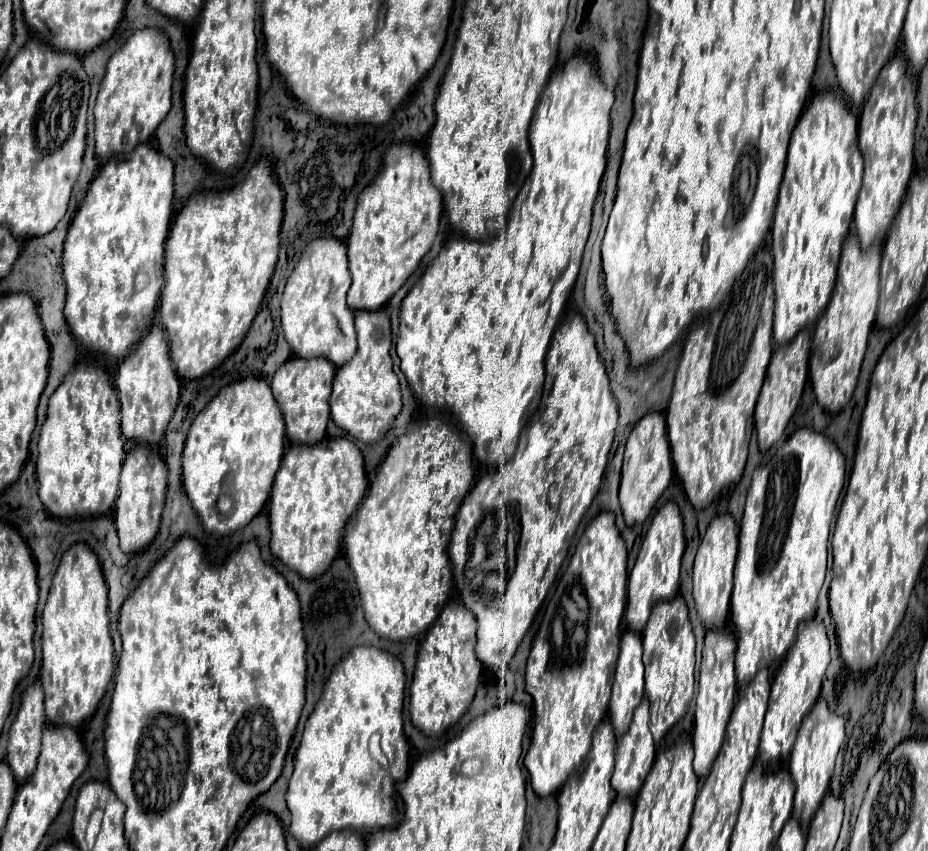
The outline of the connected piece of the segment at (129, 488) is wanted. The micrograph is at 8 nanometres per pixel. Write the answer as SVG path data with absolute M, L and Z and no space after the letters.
M135 446L123 464L121 484L119 484L119 498L115 502L115 526L119 532L119 546L123 552L139 552L159 532L163 502L167 490L167 466L161 460L159 452L149 446Z

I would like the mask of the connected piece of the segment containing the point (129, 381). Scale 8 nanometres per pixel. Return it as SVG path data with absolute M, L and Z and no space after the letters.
M151 324L145 336L133 346L133 350L119 364L115 380L121 402L121 430L127 438L141 440L149 446L157 446L163 440L165 428L179 402L179 378L169 358L165 334L159 326Z

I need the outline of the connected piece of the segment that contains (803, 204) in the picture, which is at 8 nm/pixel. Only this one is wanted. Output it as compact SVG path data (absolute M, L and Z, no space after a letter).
M819 92L803 110L789 142L787 166L777 198L775 218L771 226L771 254L773 256L773 284L775 292L773 339L776 346L787 344L811 320L817 320L827 306L835 286L837 262L841 244L847 236L857 192L861 188L863 160L858 148L858 118L845 107L835 92Z

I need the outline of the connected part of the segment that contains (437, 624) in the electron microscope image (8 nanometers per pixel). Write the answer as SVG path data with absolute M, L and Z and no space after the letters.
M461 602L443 608L439 618L427 630L409 688L411 720L427 736L437 736L447 726L455 724L465 714L475 696L481 676L481 662L475 656L475 632L477 620L471 610L463 608Z

